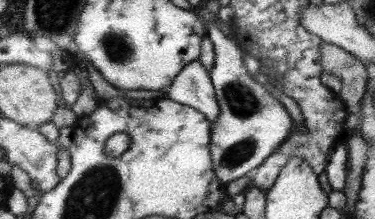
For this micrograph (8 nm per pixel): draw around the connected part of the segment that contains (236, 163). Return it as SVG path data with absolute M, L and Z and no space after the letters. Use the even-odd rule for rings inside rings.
M210 21L205 23L208 39L214 46L210 77L219 102L219 118L211 124L210 156L219 182L229 183L259 168L293 132L292 116L281 102L265 89L263 79L252 75L243 64L244 51L233 36L225 34Z

